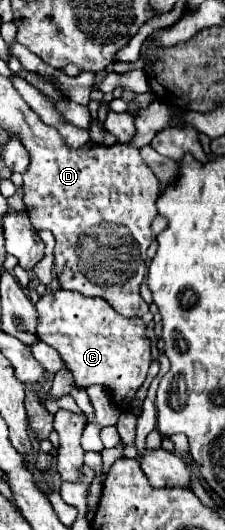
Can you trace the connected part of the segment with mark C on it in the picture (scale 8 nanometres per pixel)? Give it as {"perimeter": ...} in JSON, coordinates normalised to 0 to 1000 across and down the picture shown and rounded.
{"perimeter":[[[284,545],[178,560],[160,583],[178,594],[178,640],[267,666],[293,696],[329,708],[338,730],[391,734],[400,726],[453,726],[498,742],[524,768],[560,775],[613,730],[649,719],[676,681],[676,651],[640,628],[649,609],[613,598],[542,598],[462,564],[373,560]]]}

